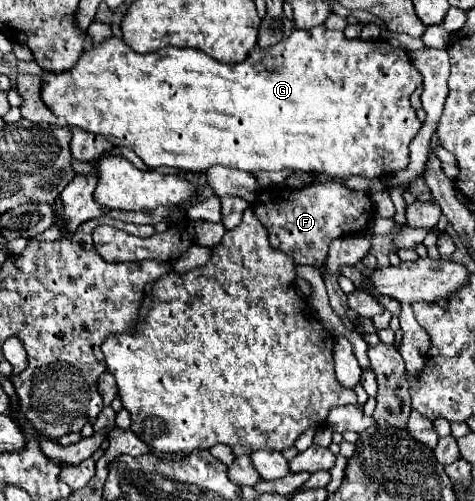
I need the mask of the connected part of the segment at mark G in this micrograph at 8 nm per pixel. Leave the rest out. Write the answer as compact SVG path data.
M324 25L314 27L314 29L294 29L292 35L280 43L276 43L270 49L254 49L244 61L224 65L216 63L210 55L194 49L180 49L180 47L164 47L162 51L154 53L136 53L132 51L122 39L118 37L108 37L98 45L92 45L90 49L84 49L78 63L64 73L48 73L44 71L40 75L42 87L40 87L40 97L44 105L62 121L66 121L70 127L78 127L86 133L96 133L116 147L126 147L132 149L148 167L158 169L162 165L168 167L178 167L184 171L208 171L212 165L222 165L222 167L232 167L232 169L242 169L248 173L256 171L282 171L282 169L298 169L304 173L324 173L330 177L340 177L346 179L350 175L360 175L360 177L382 177L388 173L396 173L400 169L406 169L410 162L410 152L408 145L420 131L422 123L416 119L416 111L410 105L410 95L418 85L422 85L422 75L418 69L414 69L408 61L408 53L404 49L396 49L386 41L360 41L360 39L346 39L342 31L330 31Z

